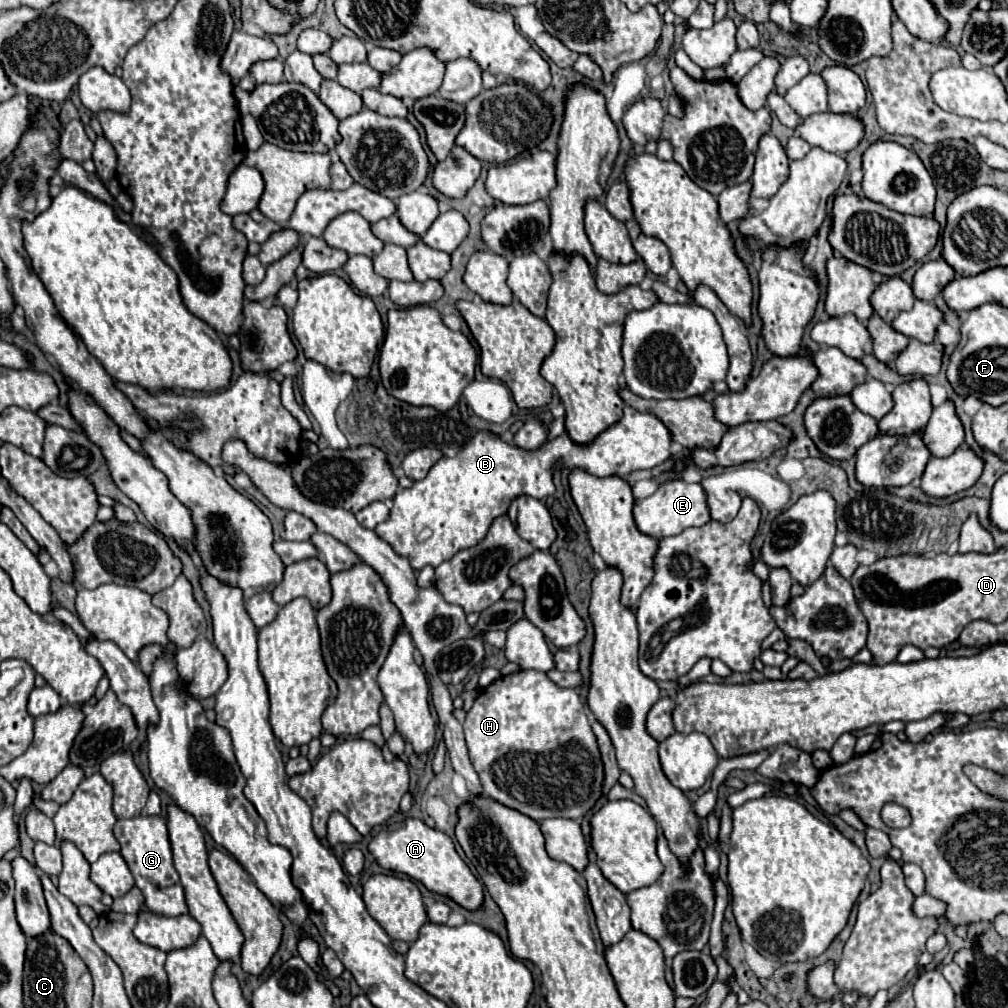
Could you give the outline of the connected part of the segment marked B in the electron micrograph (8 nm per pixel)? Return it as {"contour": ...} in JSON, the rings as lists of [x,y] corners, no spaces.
{"contour":[[[630,405],[624,407],[622,419],[610,429],[606,429],[604,433],[600,433],[590,447],[576,445],[568,439],[568,435],[562,435],[542,445],[540,449],[524,451],[500,441],[500,437],[488,431],[480,431],[474,437],[474,441],[470,441],[470,445],[466,445],[466,449],[462,449],[456,457],[444,457],[442,461],[438,461],[438,465],[434,465],[434,469],[430,469],[426,479],[416,481],[410,489],[402,489],[394,497],[390,517],[384,523],[376,525],[374,531],[380,539],[390,543],[398,555],[406,557],[412,569],[422,569],[426,565],[438,567],[442,561],[450,559],[454,553],[480,543],[490,527],[490,521],[498,515],[504,515],[508,511],[510,501],[516,499],[518,495],[530,495],[534,499],[552,496],[556,490],[552,480],[553,474],[563,467],[570,467],[570,469],[582,467],[596,477],[608,477],[608,475],[626,477],[632,471],[652,469],[656,465],[662,465],[670,455],[672,455],[672,433],[668,431],[668,427],[656,415],[640,413]]]}

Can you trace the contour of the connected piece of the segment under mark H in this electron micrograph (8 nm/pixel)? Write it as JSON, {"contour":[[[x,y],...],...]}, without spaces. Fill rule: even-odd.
{"contour":[[[542,671],[504,675],[482,689],[466,715],[464,735],[470,761],[480,777],[484,793],[538,823],[554,817],[582,821],[602,797],[604,765],[584,705],[576,689],[560,689]]]}

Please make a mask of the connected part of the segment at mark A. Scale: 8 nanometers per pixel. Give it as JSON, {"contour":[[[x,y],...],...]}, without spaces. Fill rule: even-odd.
{"contour":[[[408,817],[400,823],[384,827],[372,839],[368,849],[374,855],[374,859],[378,861],[378,865],[382,865],[384,869],[408,875],[408,877],[420,881],[428,891],[450,897],[452,901],[456,901],[460,907],[464,907],[468,911],[476,911],[484,905],[484,887],[472,875],[472,871],[462,861],[462,857],[456,853],[452,839],[446,833],[428,827],[420,819]]]}

